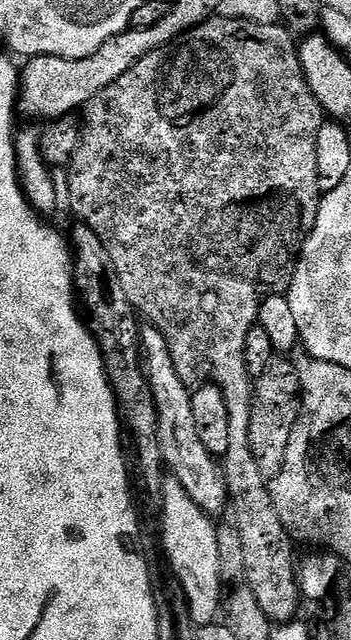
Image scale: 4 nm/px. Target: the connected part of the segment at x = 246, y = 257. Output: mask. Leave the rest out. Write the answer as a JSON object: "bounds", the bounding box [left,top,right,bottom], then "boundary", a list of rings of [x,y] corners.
{"bounds":[69,16,323,624],"boundary":[[[214,16],[199,24],[194,30],[189,30],[179,36],[171,44],[159,48],[155,52],[147,52],[135,68],[123,72],[115,84],[103,88],[95,100],[91,100],[83,108],[83,125],[81,127],[81,143],[75,156],[69,161],[69,192],[71,194],[70,211],[77,213],[82,223],[91,227],[95,236],[103,240],[107,253],[111,255],[111,264],[115,264],[115,272],[119,272],[119,284],[123,284],[123,292],[127,292],[127,300],[138,311],[140,317],[148,325],[163,332],[170,344],[176,344],[185,354],[197,350],[203,365],[209,369],[212,385],[218,386],[223,392],[223,400],[227,400],[227,412],[231,416],[231,444],[227,444],[227,452],[223,456],[225,471],[225,487],[229,490],[232,521],[237,526],[243,538],[244,559],[246,561],[247,589],[259,600],[259,608],[269,621],[274,624],[294,621],[298,617],[297,609],[303,603],[301,583],[299,581],[299,566],[293,563],[294,539],[285,525],[279,520],[279,512],[275,512],[275,504],[271,500],[269,482],[259,472],[259,460],[255,460],[255,452],[249,447],[249,425],[251,424],[251,404],[253,403],[254,379],[247,372],[247,364],[243,356],[243,348],[247,340],[247,332],[258,325],[257,317],[261,307],[263,291],[249,278],[282,278],[293,277],[297,260],[307,236],[313,230],[317,213],[321,207],[323,191],[319,188],[319,172],[315,160],[315,140],[319,136],[319,128],[323,121],[323,111],[316,96],[305,79],[301,67],[301,56],[294,35],[284,25],[268,26],[267,24],[251,24],[236,22],[230,18]]]}

